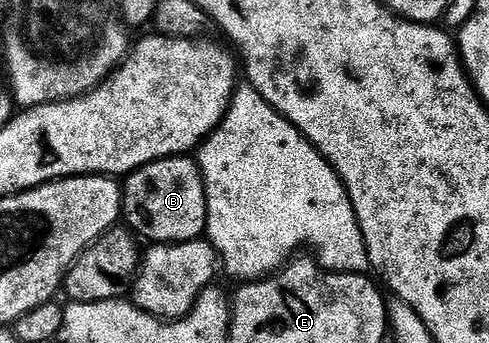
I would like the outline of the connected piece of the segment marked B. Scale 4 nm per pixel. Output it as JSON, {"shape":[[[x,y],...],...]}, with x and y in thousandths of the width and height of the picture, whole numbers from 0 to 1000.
{"shape":[[[362,452],[292,481],[252,531],[249,621],[258,644],[262,633],[260,665],[288,694],[305,691],[311,708],[374,708],[415,694],[425,665],[425,583],[407,478],[391,455]]]}

